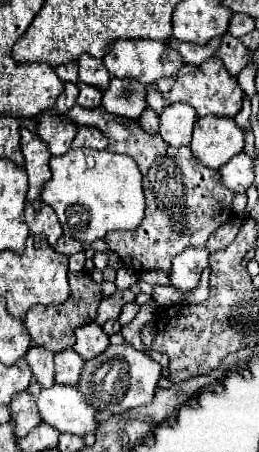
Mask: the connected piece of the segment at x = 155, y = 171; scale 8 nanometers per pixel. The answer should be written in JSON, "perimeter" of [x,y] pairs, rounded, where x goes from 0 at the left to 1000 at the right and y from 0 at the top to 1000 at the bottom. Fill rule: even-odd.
{"perimeter":[[[286,232],[247,259],[301,281],[340,277],[386,285],[425,312],[417,334],[510,347],[548,383],[548,409],[571,454],[564,480],[525,507],[440,511],[417,515],[402,529],[417,551],[456,560],[479,586],[525,595],[525,604],[548,604],[564,595],[625,595],[649,604],[656,582],[687,560],[703,560],[718,546],[788,546],[803,524],[896,480],[903,427],[888,427],[888,418],[857,409],[842,378],[788,369],[749,347],[734,325],[656,325],[625,312],[618,299],[579,299],[533,272],[440,259],[394,237],[324,241],[309,232]],[[456,281],[479,281],[486,299],[463,299]]]}

